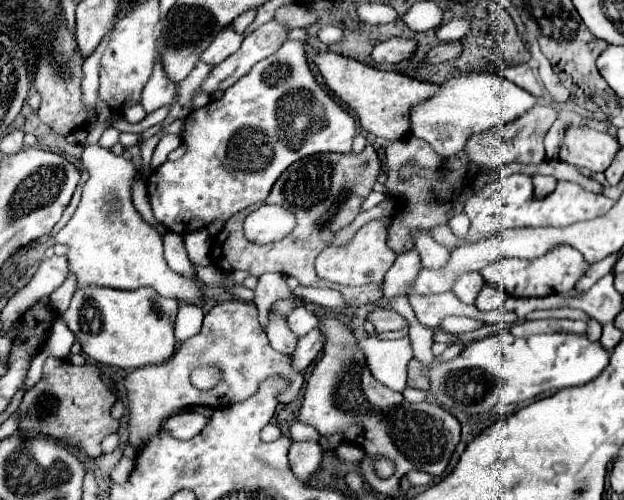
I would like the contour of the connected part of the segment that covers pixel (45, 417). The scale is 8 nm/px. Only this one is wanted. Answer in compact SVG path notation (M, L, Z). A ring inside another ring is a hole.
M49 356L43 368L43 380L25 394L19 406L19 430L23 430L27 436L49 434L57 440L69 436L81 444L89 458L97 458L103 454L101 440L119 430L119 420L113 420L111 416L115 402L117 396L107 384L103 384L99 372L93 366L75 366L69 360Z

